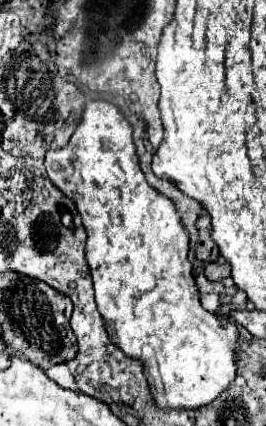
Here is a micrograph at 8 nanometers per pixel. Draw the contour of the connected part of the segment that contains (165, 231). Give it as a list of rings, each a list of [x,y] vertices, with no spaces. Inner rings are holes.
[[[89,101],[81,123],[67,147],[49,151],[45,167],[49,179],[75,201],[87,231],[85,259],[91,269],[95,299],[105,321],[105,331],[119,349],[145,365],[145,377],[153,401],[161,409],[201,409],[213,403],[237,377],[239,331],[233,321],[219,321],[203,309],[199,289],[187,261],[189,237],[181,229],[181,217],[173,203],[157,193],[147,181],[135,155],[131,125],[123,113],[107,101]]]

